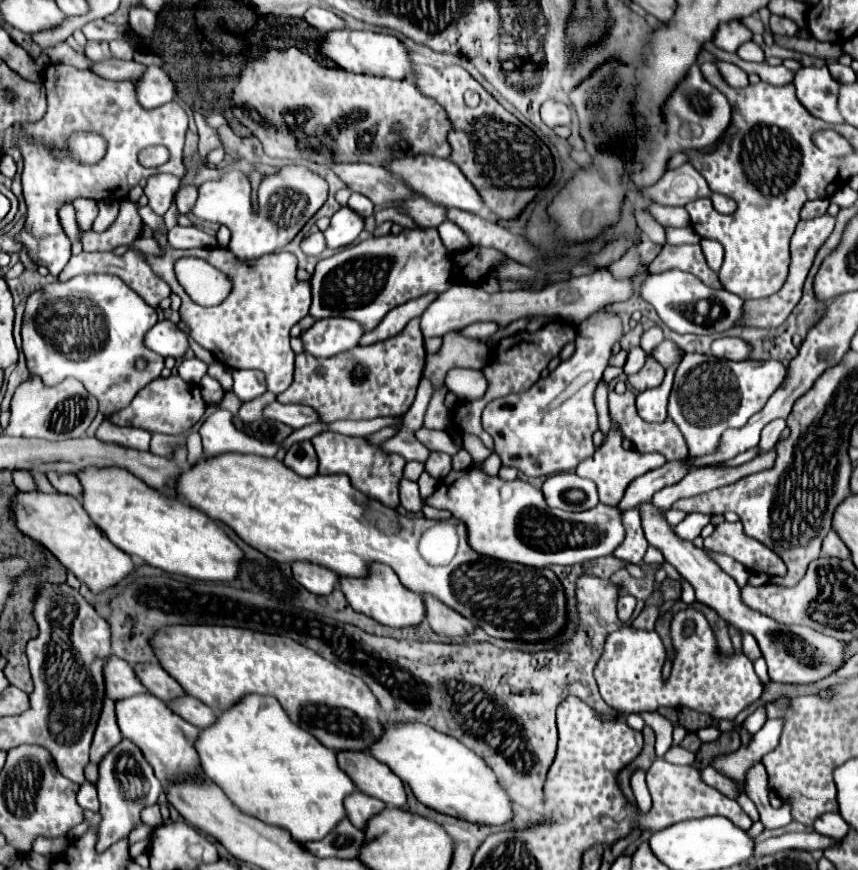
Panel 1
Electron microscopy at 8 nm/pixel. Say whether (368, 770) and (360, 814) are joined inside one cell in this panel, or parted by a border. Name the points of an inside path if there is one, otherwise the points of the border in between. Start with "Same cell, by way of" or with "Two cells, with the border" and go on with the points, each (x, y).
Two cells, with the border (357, 790), (362, 791), (362, 793), (365, 793), (366, 795), (370, 795), (370, 797), (380, 799), (380, 801), (383, 801), (387, 805), (387, 808)

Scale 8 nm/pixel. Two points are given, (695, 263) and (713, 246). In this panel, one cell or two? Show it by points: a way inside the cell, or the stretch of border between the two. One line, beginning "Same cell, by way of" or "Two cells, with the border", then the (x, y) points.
Two cells, with the border (700, 244), (704, 256), (706, 258), (708, 267), (710, 267), (712, 271), (717, 272)

